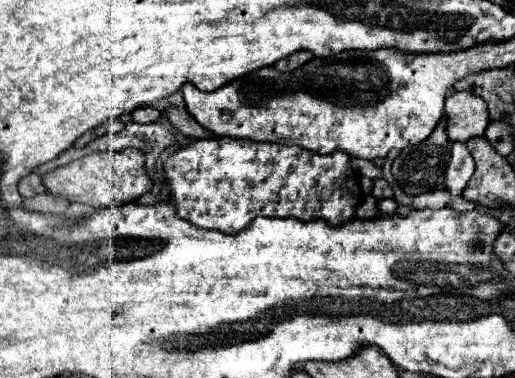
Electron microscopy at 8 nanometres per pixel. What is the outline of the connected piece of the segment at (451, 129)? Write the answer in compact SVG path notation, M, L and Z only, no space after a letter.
M456 91L448 95L444 111L446 135L450 141L466 143L470 137L482 137L490 123L484 99L468 91Z

